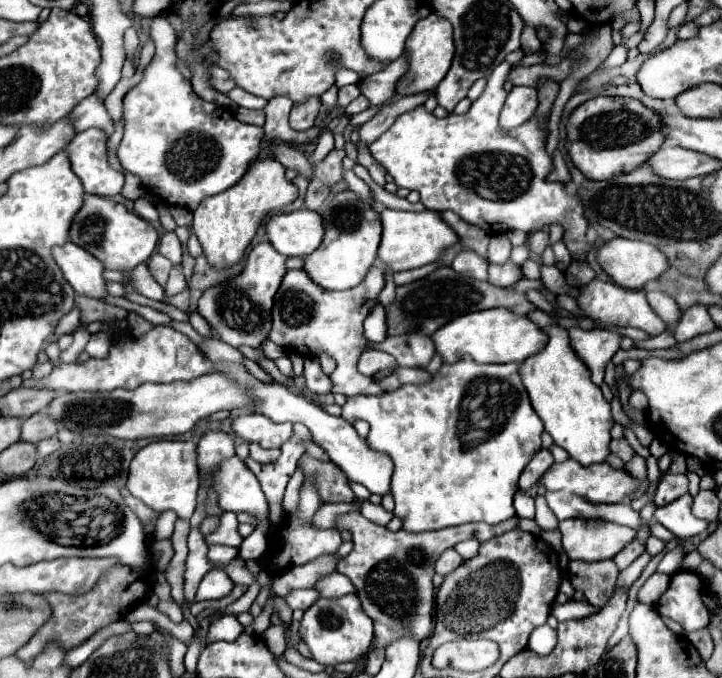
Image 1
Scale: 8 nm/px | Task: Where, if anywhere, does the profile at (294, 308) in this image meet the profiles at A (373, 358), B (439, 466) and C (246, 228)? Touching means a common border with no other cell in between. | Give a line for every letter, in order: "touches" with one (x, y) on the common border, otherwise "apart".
A: touches (357, 367)
B: touches (366, 395)
C: apart

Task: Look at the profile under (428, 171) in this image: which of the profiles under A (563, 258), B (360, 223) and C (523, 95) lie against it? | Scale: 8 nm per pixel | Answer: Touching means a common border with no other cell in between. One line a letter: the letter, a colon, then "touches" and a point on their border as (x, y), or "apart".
A: touches (567, 249)
B: apart
C: touches (523, 121)

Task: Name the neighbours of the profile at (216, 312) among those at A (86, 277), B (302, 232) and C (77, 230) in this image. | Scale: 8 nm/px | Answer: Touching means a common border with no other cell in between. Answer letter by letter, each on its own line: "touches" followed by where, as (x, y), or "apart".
A: apart
B: touches (276, 249)
C: apart

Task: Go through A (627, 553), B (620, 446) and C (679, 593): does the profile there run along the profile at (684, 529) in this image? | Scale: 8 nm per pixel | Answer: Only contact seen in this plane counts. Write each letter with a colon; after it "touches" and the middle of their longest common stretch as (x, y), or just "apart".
A: apart
B: apart
C: apart

